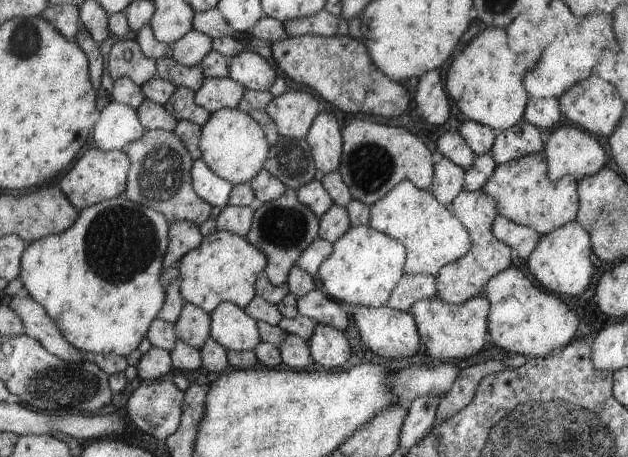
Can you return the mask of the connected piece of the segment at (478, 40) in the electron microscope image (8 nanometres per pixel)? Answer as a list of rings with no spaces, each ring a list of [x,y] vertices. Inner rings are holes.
[[[486,27],[476,35],[462,53],[450,63],[446,77],[446,91],[456,107],[471,120],[490,127],[496,132],[512,129],[518,121],[524,120],[524,111],[528,105],[528,93],[522,87],[522,77],[530,69],[530,63],[536,53],[516,55],[508,49],[506,31]]]

